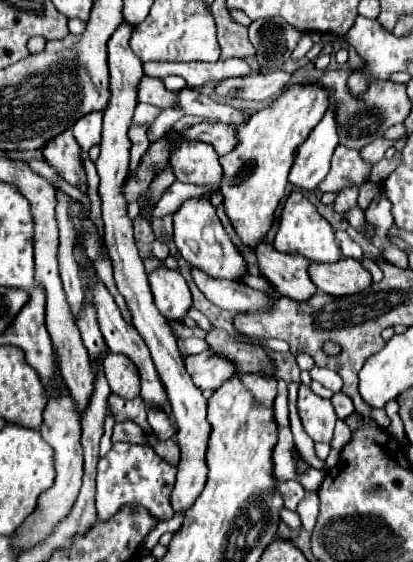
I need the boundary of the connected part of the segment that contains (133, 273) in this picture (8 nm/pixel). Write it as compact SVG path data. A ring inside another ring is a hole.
M121 24L115 34L109 38L109 74L111 74L111 100L103 116L103 140L101 140L101 156L97 158L97 172L101 178L99 184L99 198L101 198L101 218L105 224L105 242L109 246L109 256L113 262L113 274L117 282L117 290L125 296L127 308L133 316L133 326L145 340L155 368L159 372L161 382L165 384L169 406L173 412L173 418L177 422L177 434L175 440L181 448L181 460L177 466L177 482L171 492L171 504L173 510L191 508L197 496L201 494L206 483L208 467L206 460L207 446L209 446L209 422L207 422L207 400L203 398L203 392L193 386L193 380L189 378L189 372L185 370L185 362L181 360L177 340L173 332L169 330L167 320L159 314L159 310L153 304L153 296L147 282L147 272L143 268L143 262L139 258L135 240L133 240L133 222L127 216L127 202L121 198L121 186L125 184L125 174L129 174L129 148L131 140L127 138L129 124L133 120L133 112L137 106L137 82L143 78L143 62L133 54L129 48L129 36L133 28L129 24Z

